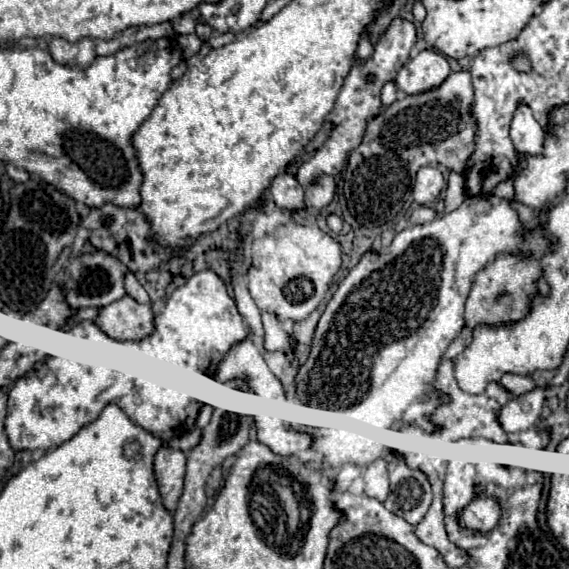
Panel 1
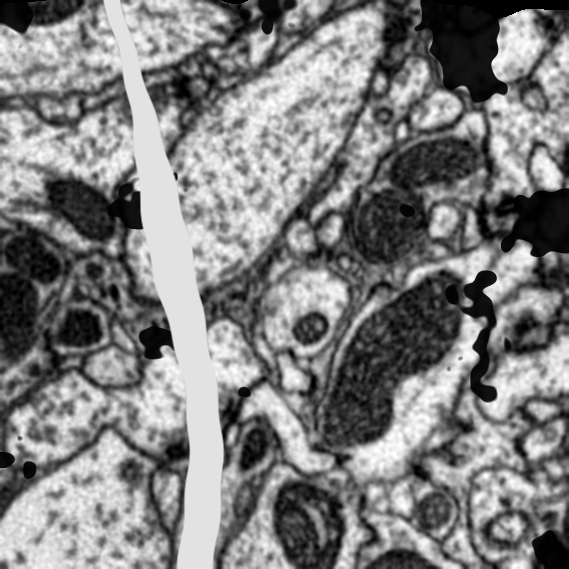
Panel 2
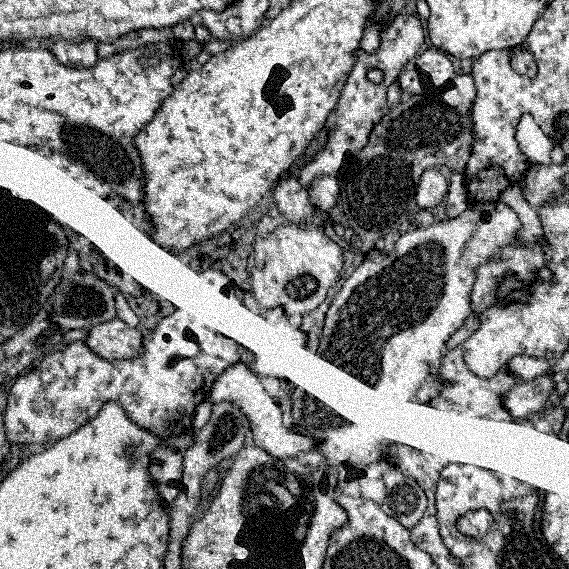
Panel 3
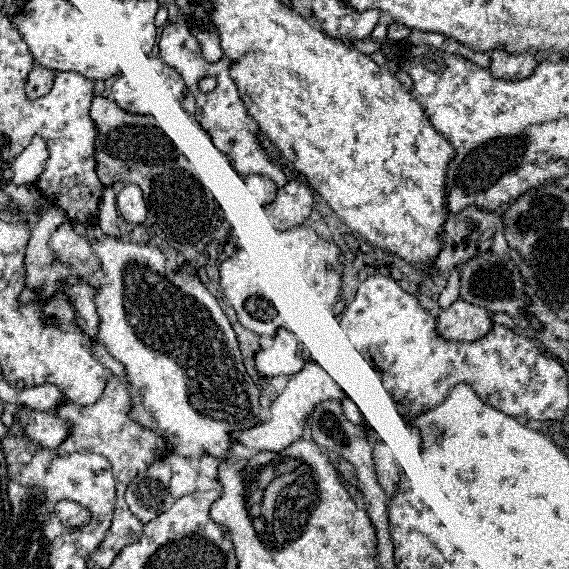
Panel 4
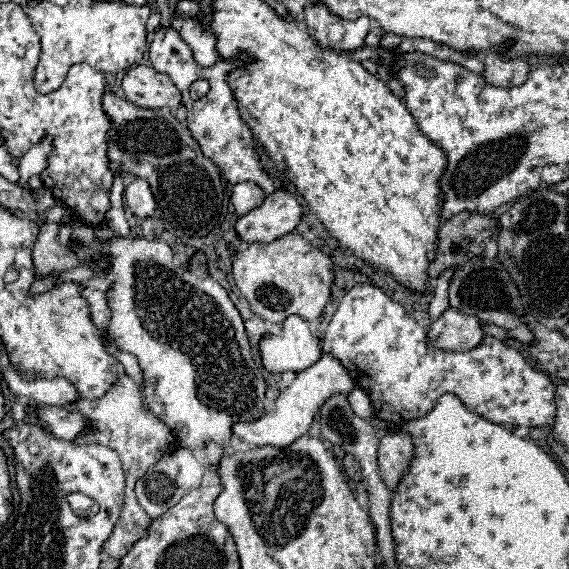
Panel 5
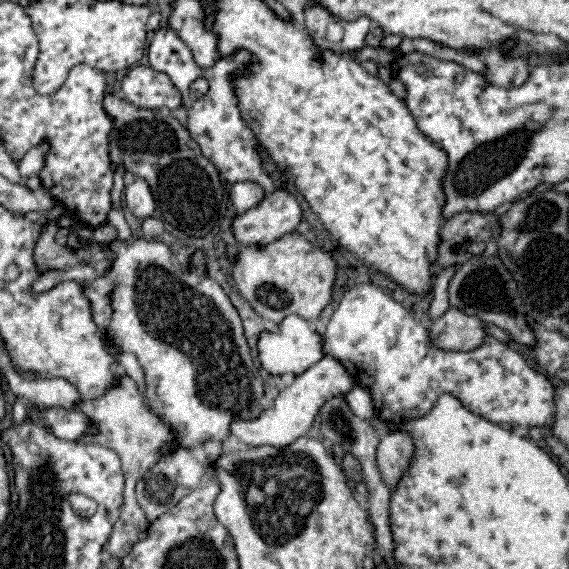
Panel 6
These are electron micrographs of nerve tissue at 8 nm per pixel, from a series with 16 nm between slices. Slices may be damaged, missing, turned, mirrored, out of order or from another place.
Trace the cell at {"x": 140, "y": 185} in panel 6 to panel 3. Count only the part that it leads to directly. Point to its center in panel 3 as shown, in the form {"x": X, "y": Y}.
{"x": 432, "y": 188}

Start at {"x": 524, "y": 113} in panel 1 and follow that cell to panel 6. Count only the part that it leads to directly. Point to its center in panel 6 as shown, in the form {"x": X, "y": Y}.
{"x": 31, "y": 164}

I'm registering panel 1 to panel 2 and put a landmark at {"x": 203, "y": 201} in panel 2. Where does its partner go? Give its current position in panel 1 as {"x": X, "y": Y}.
{"x": 182, "y": 153}

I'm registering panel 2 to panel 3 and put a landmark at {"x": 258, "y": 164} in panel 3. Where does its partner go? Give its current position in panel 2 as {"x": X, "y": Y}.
{"x": 271, "y": 207}

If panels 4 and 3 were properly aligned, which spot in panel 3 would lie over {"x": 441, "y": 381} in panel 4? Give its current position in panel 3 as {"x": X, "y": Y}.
{"x": 134, "y": 400}

